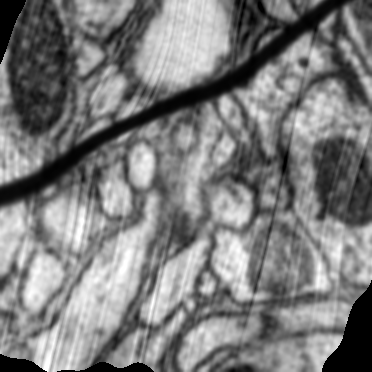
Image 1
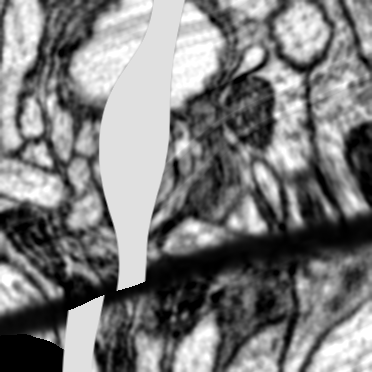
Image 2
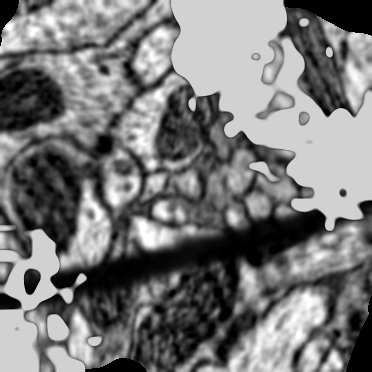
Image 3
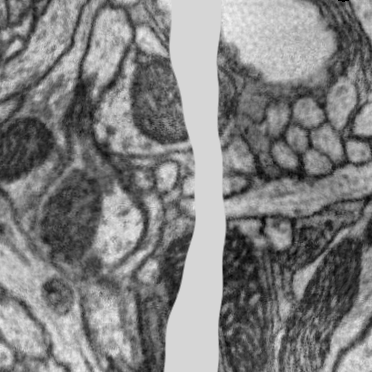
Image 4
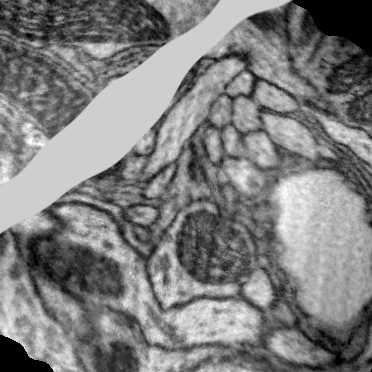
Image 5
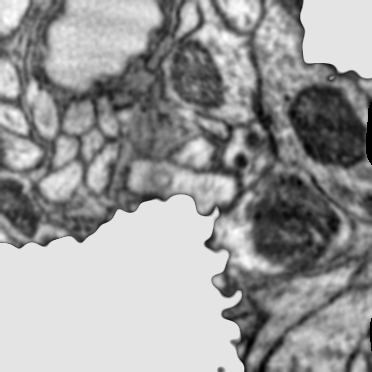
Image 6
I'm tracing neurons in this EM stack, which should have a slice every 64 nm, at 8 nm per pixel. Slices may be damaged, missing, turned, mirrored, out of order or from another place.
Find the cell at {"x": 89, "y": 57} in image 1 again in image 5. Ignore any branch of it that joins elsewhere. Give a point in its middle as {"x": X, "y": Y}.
{"x": 241, "y": 84}

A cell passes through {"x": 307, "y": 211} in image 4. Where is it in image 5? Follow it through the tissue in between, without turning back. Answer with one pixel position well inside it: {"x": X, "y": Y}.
{"x": 176, "y": 129}

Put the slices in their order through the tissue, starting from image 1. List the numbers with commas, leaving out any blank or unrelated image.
1, 6, 2, 3, 4, 5

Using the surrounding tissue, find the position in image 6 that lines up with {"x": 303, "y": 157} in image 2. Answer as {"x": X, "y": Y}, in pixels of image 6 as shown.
{"x": 255, "y": 114}

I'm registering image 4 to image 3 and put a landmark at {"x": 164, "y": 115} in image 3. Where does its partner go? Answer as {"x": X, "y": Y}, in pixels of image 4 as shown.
{"x": 134, "y": 99}

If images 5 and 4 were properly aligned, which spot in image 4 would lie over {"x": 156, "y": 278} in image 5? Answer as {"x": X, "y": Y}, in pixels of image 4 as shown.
{"x": 111, "y": 142}

